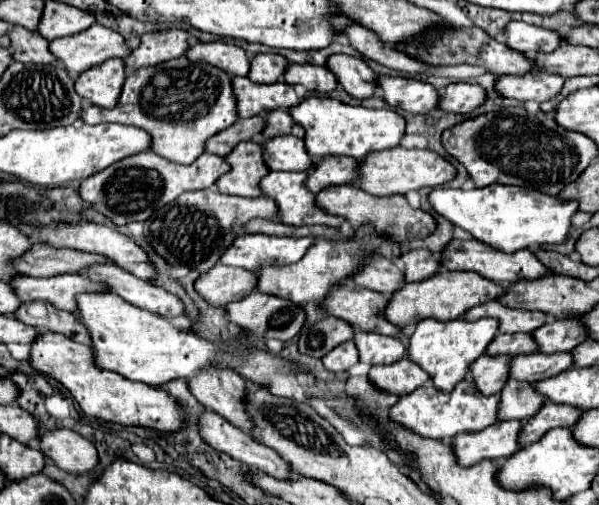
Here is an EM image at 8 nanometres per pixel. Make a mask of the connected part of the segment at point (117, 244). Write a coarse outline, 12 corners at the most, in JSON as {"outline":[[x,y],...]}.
{"outline":[[77,221],[31,229],[27,237],[53,247],[99,253],[141,279],[153,267],[127,235],[101,223]]}

